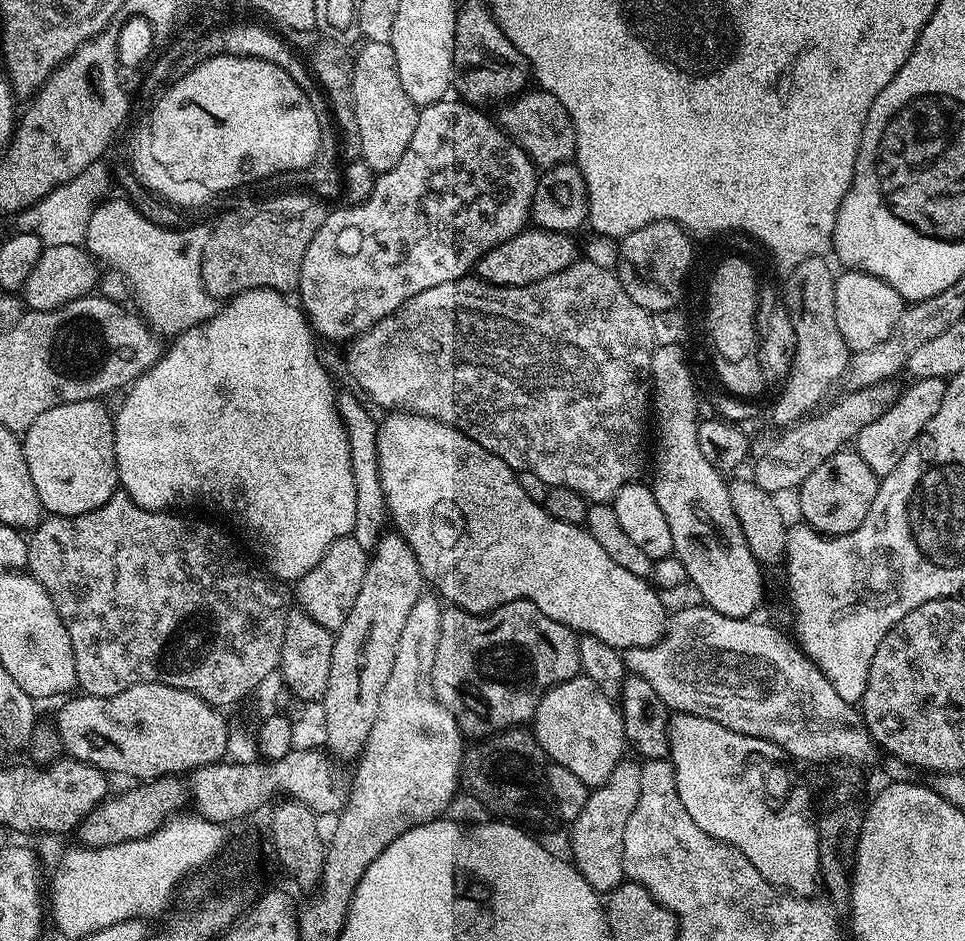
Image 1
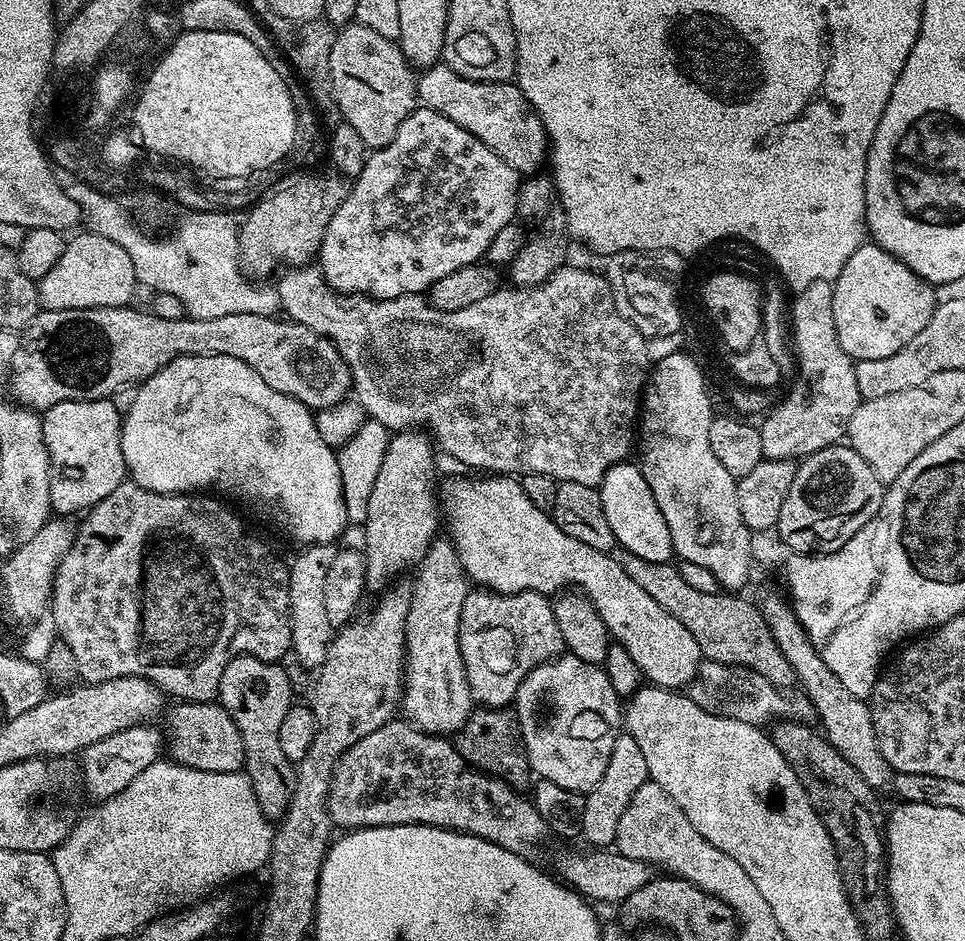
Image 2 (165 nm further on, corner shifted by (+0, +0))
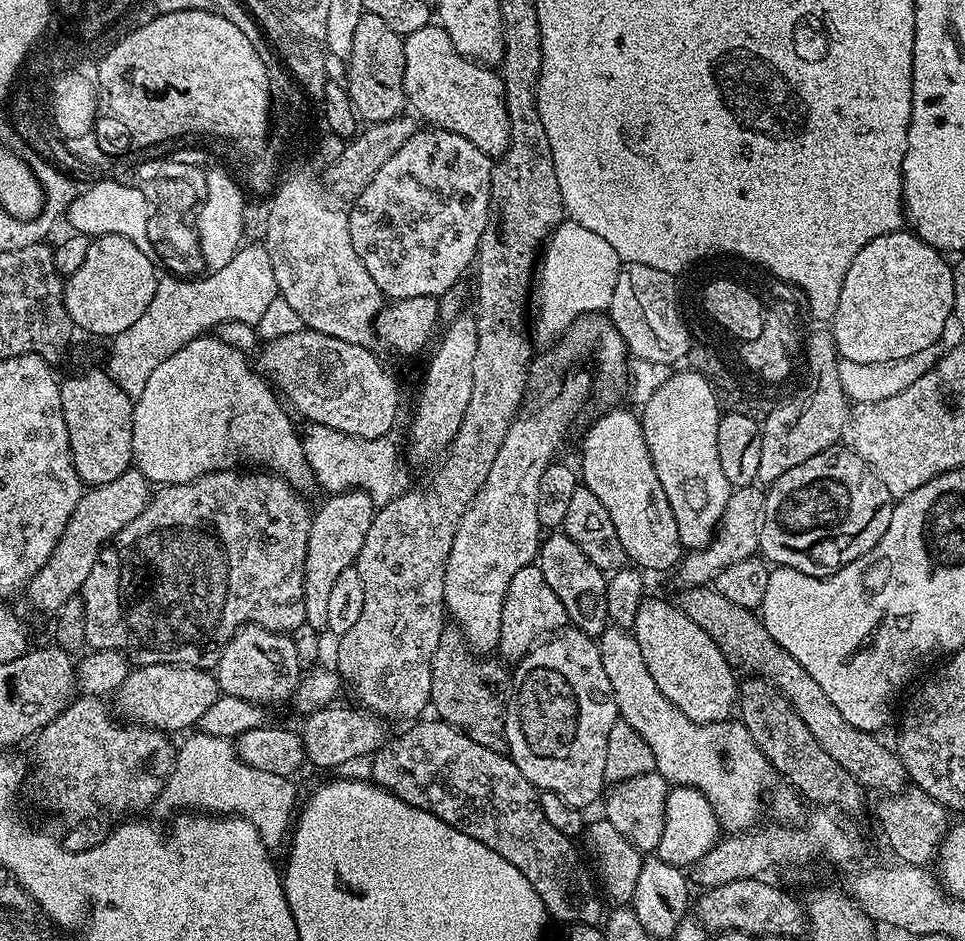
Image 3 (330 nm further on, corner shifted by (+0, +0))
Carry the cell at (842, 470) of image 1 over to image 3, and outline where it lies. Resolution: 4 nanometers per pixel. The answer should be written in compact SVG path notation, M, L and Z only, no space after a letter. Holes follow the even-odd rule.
M837 446L798 462L794 470L786 470L764 492L764 516L760 519L760 551L769 565L793 568L807 576L832 576L841 568L874 550L890 526L894 498L874 474L874 470L858 454L846 446Z

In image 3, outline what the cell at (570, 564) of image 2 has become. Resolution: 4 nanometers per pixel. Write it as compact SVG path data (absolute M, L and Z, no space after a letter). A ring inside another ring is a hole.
M645 598L636 607L632 628L650 678L658 682L658 690L662 690L686 718L696 724L718 724L733 715L738 700L737 673L702 626L690 622L675 603Z

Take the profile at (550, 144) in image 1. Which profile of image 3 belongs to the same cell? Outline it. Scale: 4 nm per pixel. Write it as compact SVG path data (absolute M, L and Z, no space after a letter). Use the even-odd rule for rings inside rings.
M430 22L422 30L414 30L414 34L403 37L403 42L404 98L411 111L433 128L462 134L487 156L500 157L508 149L510 128L504 81L499 75L491 67L460 56L450 42L450 34L439 23Z

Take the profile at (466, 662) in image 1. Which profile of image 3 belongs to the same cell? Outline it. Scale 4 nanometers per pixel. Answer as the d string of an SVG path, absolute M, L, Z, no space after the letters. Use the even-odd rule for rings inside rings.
M534 562L522 566L522 570L518 570L514 578L510 578L506 596L502 602L502 624L498 645L498 652L501 654L499 655L505 661L519 661L545 638L567 627L569 627L569 622L566 609L562 607L558 594L550 590L550 585L547 584L542 570Z

